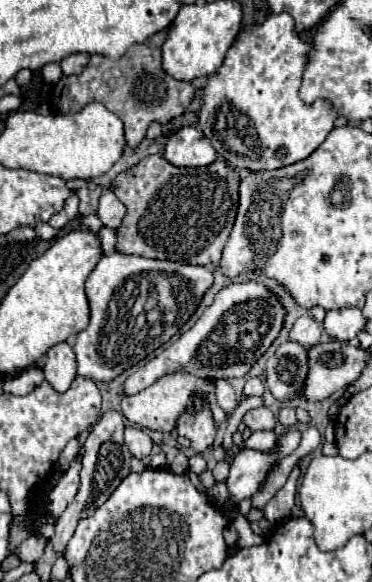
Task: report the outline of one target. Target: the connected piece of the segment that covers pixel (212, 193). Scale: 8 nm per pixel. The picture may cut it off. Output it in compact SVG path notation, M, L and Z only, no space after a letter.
M148 156L122 172L112 190L128 212L118 228L118 252L194 266L218 266L238 212L238 172L224 160L204 168L178 168L162 156Z

